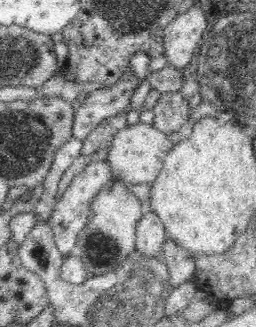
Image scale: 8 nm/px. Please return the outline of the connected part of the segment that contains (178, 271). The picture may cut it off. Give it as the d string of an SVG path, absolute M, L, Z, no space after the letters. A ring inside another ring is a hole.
M168 235L163 242L162 258L169 272L169 281L166 284L169 284L172 288L194 277L195 261L193 261L193 256L187 250L172 242Z

